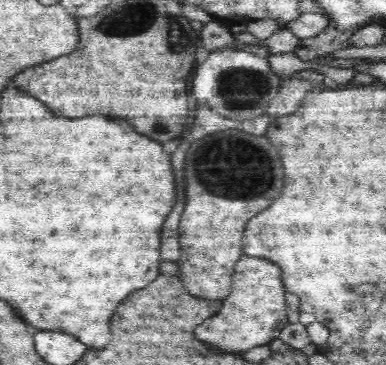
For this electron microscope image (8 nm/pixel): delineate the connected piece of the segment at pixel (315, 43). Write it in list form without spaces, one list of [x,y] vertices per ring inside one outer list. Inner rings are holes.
[[[332,23],[308,38],[299,38],[298,46],[294,52],[300,57],[300,60],[312,61],[316,56],[324,56],[336,48],[343,48],[342,42],[346,42],[352,34],[336,31]]]

